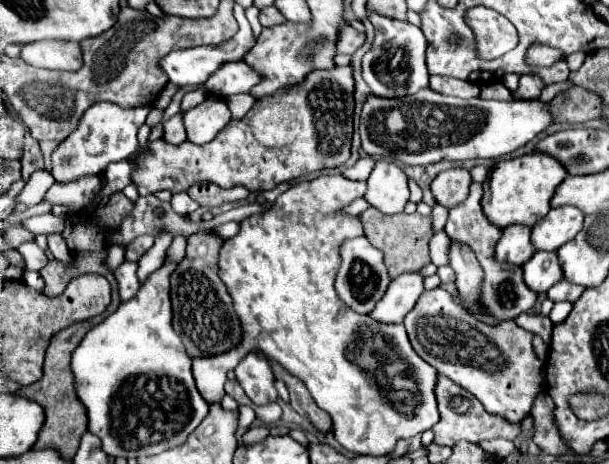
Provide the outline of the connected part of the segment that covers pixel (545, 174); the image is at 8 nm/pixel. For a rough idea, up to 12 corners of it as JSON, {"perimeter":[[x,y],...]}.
{"perimeter":[[543,153],[499,161],[481,207],[497,227],[549,213],[565,167]]}

